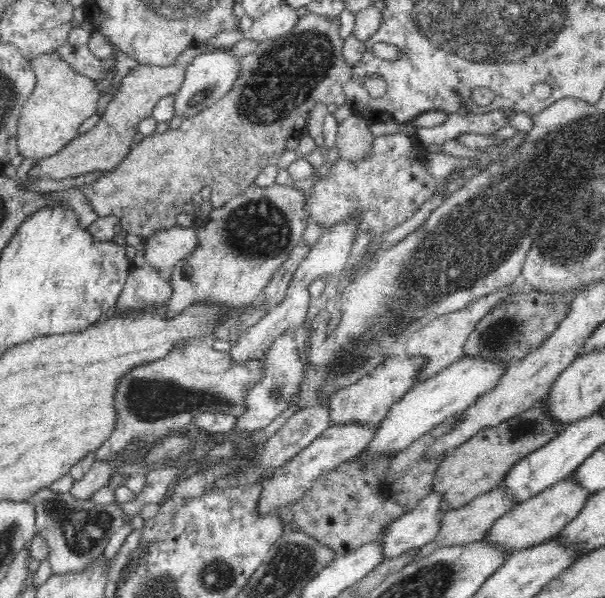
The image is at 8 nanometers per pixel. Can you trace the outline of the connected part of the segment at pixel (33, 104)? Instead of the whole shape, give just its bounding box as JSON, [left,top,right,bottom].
[17,50,101,161]

